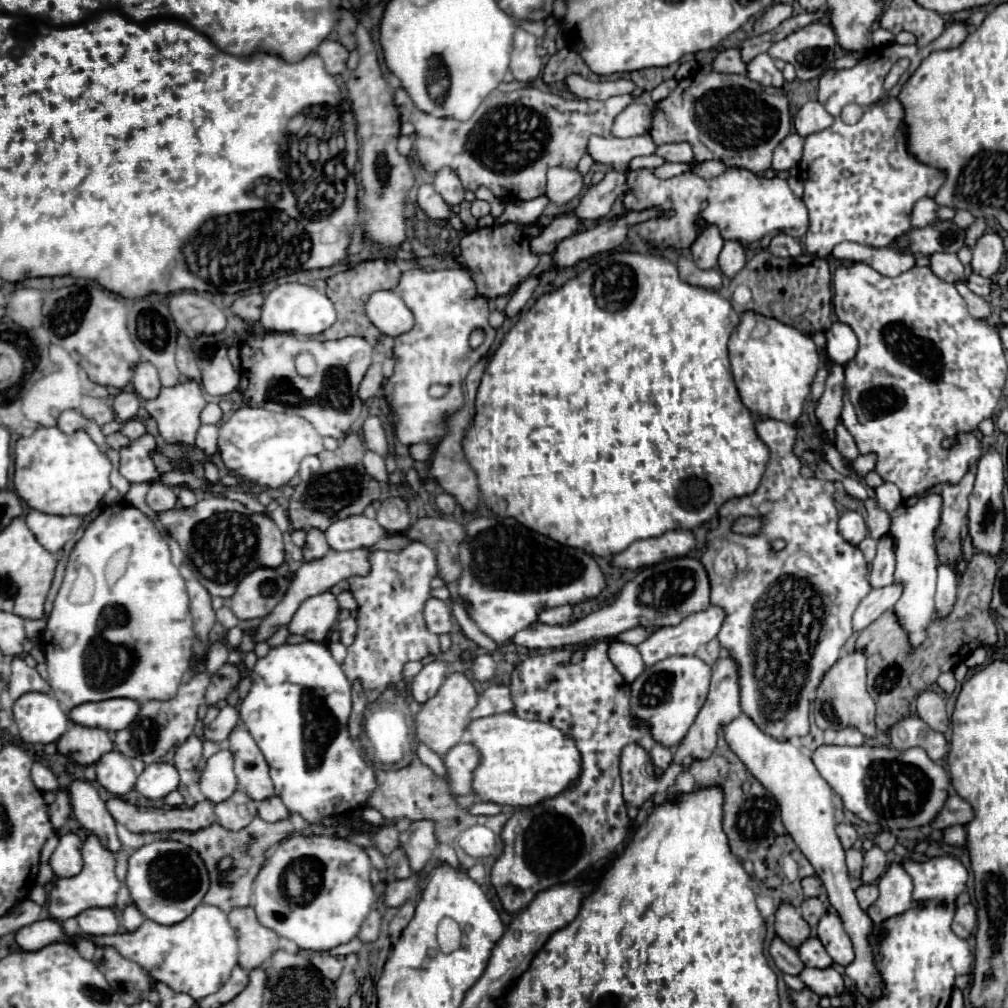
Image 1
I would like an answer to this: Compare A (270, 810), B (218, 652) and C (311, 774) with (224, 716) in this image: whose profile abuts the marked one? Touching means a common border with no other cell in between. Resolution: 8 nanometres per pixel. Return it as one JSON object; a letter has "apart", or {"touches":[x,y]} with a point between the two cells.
{"A":"apart","B":"apart","C":{"touches":[238,713]}}

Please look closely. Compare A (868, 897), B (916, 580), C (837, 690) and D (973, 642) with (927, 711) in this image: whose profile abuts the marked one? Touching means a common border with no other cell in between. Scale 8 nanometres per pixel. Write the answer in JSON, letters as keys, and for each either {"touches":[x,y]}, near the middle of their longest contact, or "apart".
{"A":"apart","B":"apart","C":"apart","D":{"touches":[920,693]}}

